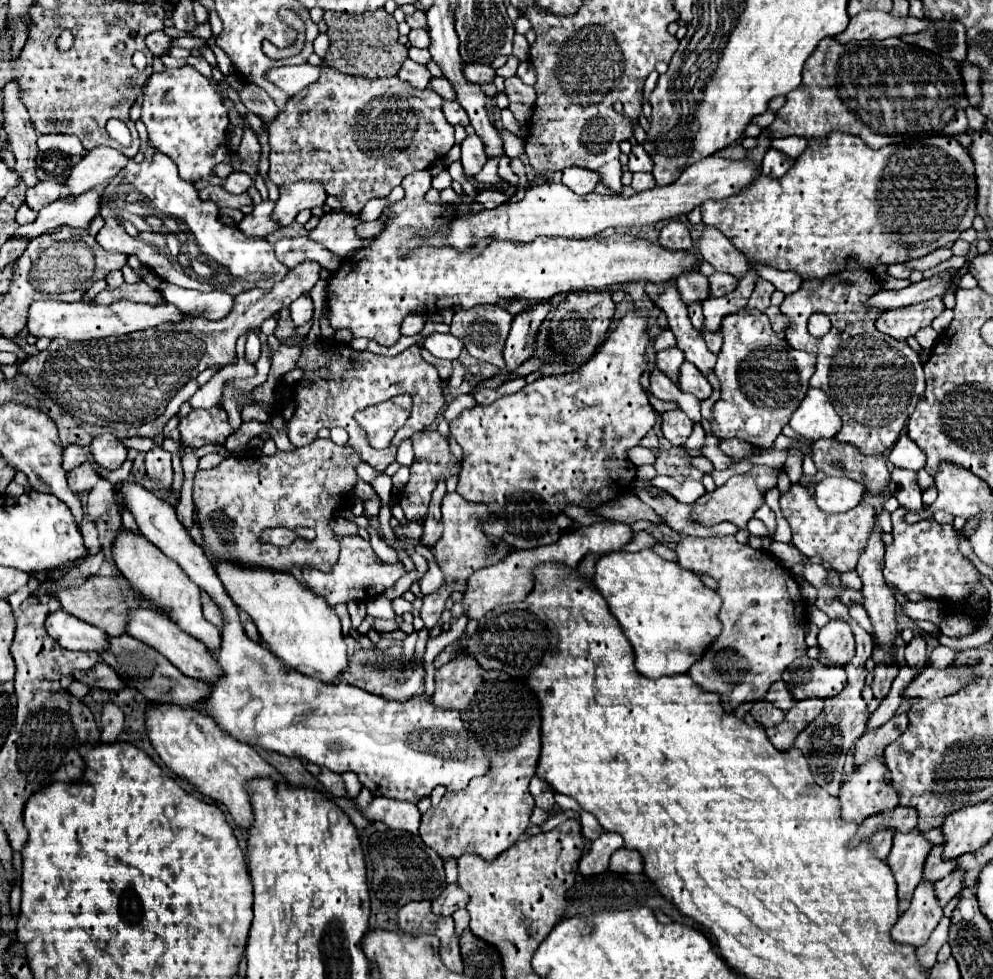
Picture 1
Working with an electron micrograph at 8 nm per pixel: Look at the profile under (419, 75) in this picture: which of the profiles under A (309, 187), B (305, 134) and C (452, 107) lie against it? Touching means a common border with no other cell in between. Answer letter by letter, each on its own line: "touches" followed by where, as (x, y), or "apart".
A: apart
B: touches (410, 84)
C: apart

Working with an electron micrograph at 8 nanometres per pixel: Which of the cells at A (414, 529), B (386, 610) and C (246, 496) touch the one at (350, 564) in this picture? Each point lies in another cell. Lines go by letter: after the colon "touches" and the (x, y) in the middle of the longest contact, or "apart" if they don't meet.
A: apart
B: touches (373, 597)
C: touches (333, 563)

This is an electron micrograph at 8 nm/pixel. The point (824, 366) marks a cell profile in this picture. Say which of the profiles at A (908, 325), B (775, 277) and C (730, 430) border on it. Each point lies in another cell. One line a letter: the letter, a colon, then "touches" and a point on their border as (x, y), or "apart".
A: touches (883, 332)
B: touches (796, 290)
C: touches (814, 366)

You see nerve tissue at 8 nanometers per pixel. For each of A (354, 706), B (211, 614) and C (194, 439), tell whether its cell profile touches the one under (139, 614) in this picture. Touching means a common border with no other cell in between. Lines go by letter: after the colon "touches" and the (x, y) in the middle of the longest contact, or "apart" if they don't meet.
A: touches (219, 666)
B: apart
C: apart

